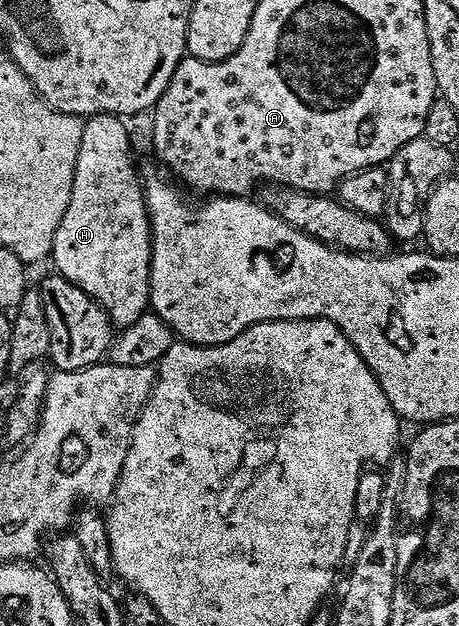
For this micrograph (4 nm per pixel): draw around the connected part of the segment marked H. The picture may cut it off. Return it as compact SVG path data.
M92 115L84 122L69 209L61 217L51 250L54 270L81 288L119 329L133 325L151 305L151 222L147 217L145 187L141 179L139 183L131 160L131 135L123 123L126 122L117 115Z

